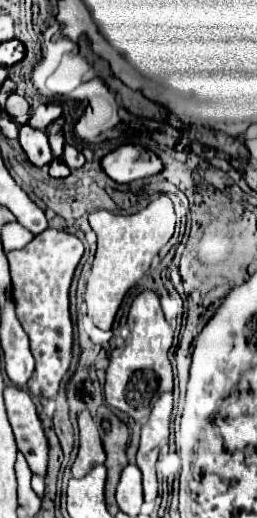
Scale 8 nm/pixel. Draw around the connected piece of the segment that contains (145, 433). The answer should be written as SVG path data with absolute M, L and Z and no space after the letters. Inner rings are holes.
M172 393L162 395L162 399L154 405L148 423L142 427L142 439L138 449L138 467L144 479L144 499L154 501L158 495L156 483L156 461L160 449L168 443L170 437L170 417L172 417Z

